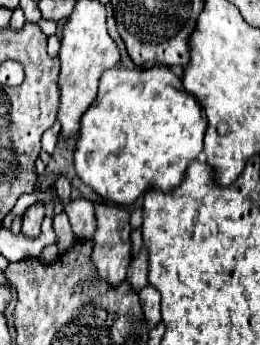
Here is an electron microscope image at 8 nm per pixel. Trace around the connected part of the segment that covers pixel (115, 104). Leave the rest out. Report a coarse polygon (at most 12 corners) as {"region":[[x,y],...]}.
{"region":[[170,67],[104,71],[78,177],[118,205],[170,191],[206,115]]}

